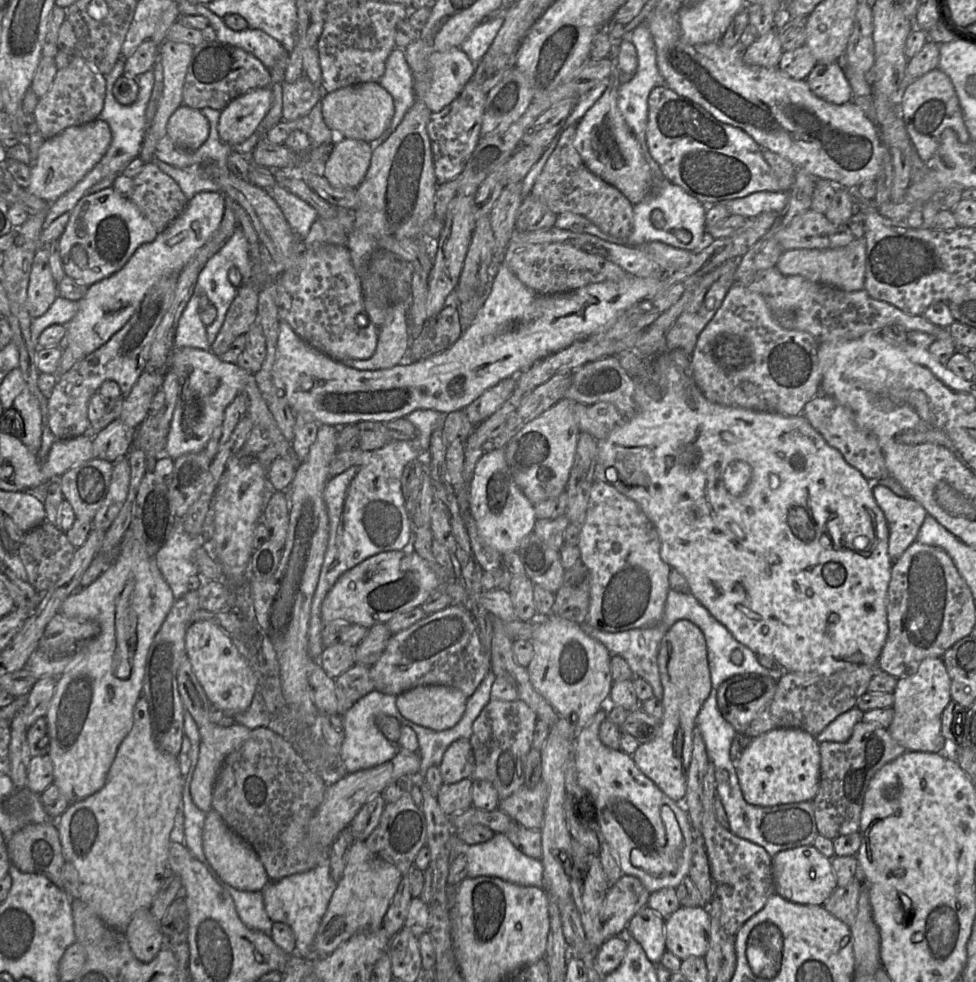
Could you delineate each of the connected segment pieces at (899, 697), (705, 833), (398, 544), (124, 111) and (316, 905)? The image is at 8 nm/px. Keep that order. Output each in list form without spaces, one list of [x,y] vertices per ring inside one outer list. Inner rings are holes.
[[[942,658],[922,660],[915,673],[898,679],[893,694],[894,716],[887,728],[891,737],[906,751],[950,754],[950,745],[941,733],[942,712],[952,700],[950,678]]]
[[[709,761],[703,778],[704,816],[700,831],[704,839],[710,873],[714,882],[714,895],[721,902],[721,924],[728,934],[735,935],[739,928],[761,910],[769,897],[776,892],[772,857],[762,846],[736,836],[718,822],[713,807],[715,795],[714,765]]]
[[[432,409],[412,411],[406,418],[417,429],[418,434],[414,439],[392,439],[379,449],[363,451],[354,465],[327,481],[323,498],[329,518],[329,537],[311,603],[311,616],[314,616],[321,645],[321,633],[325,625],[321,617],[321,605],[337,579],[371,556],[403,550],[412,542],[412,520],[402,493],[401,478],[408,462],[424,458],[430,447],[431,434],[443,415],[446,414]]]
[[[121,57],[115,63],[111,72],[105,76],[106,93],[104,100],[104,107],[98,116],[98,119],[105,121],[111,130],[111,143],[101,160],[68,192],[63,194],[53,203],[49,203],[48,214],[44,220],[42,230],[50,226],[50,224],[64,213],[71,213],[80,199],[87,193],[89,188],[101,181],[103,178],[110,175],[120,175],[126,166],[136,157],[139,156],[144,134],[147,129],[147,122],[145,118],[146,108],[151,97],[154,85],[154,73],[151,70],[138,76],[138,95],[137,99],[131,105],[120,104],[112,93],[112,88],[115,81],[124,75],[124,60]]]
[[[327,858],[316,868],[286,876],[280,880],[272,881],[261,891],[267,915],[272,922],[282,922],[290,926],[295,937],[295,951],[307,960],[321,959],[314,957],[313,941],[320,922],[331,900],[337,883],[330,874],[330,859]]]

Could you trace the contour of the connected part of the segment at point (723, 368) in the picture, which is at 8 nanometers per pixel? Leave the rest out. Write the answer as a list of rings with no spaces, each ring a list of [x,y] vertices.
[[[733,285],[698,337],[690,355],[690,372],[704,397],[712,403],[793,417],[802,414],[805,404],[820,394],[818,345],[819,341],[808,332],[781,327],[761,295]]]

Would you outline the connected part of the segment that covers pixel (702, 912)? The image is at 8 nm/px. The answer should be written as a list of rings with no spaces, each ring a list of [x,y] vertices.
[[[707,905],[680,906],[665,919],[665,946],[680,960],[704,957],[710,937],[710,914]]]

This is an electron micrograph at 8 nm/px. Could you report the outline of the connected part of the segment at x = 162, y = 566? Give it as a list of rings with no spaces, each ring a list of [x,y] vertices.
[[[177,520],[166,543],[154,556],[157,566],[176,599],[190,591],[189,578],[199,574],[193,561],[193,554],[202,546],[202,539],[188,534],[182,520]]]

